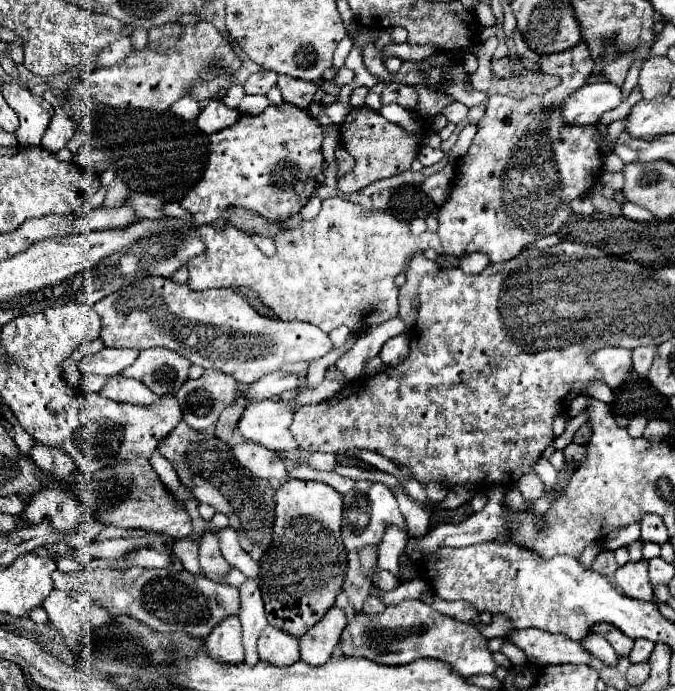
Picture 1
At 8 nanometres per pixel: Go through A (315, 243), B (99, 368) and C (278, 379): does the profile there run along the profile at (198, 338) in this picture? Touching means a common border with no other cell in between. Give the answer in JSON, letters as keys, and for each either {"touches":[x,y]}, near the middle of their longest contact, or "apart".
{"A":{"touches":[302,321]},"B":{"touches":[122,347]},"C":{"touches":[264,375]}}

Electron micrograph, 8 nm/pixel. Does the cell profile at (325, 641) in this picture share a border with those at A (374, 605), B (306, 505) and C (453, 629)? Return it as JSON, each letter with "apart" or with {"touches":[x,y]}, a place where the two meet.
{"A":"apart","B":{"touches":[317,622]},"C":{"touches":[341,633]}}

